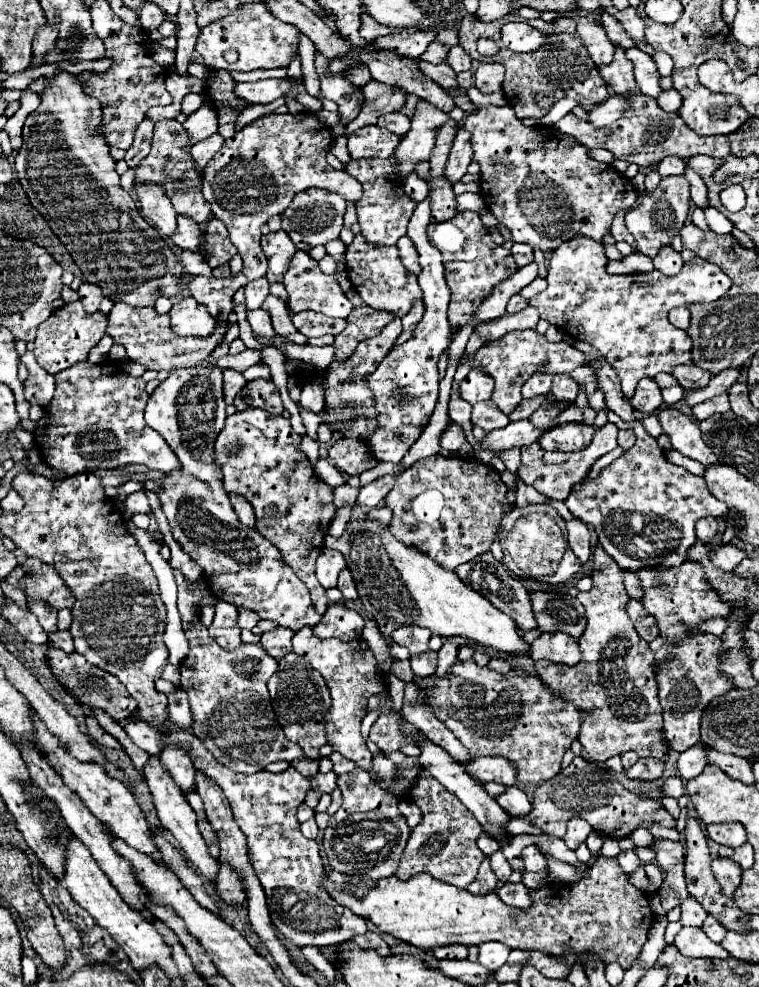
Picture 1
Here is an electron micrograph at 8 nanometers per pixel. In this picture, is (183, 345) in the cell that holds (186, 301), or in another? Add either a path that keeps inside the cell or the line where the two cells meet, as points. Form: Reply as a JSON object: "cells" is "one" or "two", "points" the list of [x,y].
{"cells":"two","points":[[168,314],[171,328],[173,329],[173,332],[176,332],[177,334],[179,334],[179,336],[212,336],[216,332],[218,320]]}

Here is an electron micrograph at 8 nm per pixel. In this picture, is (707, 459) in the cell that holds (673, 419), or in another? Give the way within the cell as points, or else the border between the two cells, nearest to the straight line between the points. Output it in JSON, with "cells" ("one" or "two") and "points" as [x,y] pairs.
{"cells":"one","points":[[682,445]]}

